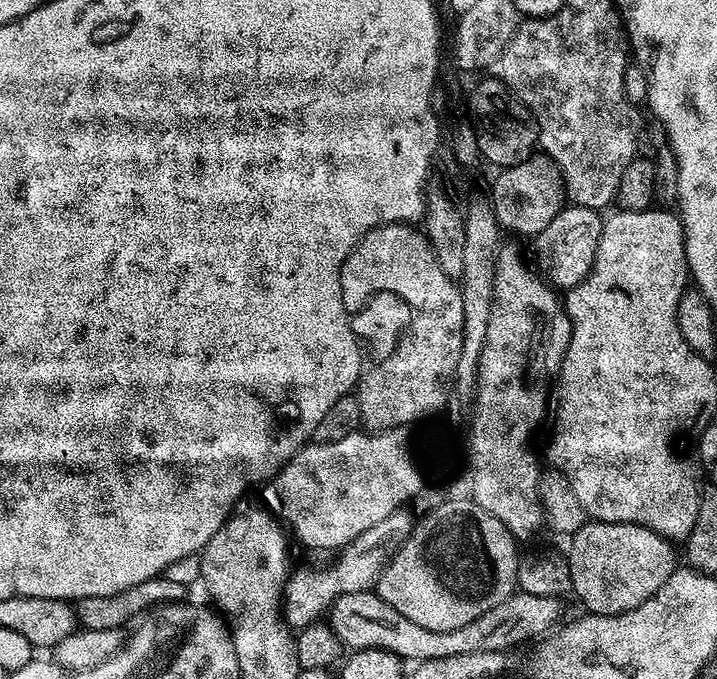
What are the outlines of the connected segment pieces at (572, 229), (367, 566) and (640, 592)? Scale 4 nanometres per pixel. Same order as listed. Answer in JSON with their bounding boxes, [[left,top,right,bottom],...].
[[531,206,604,290],[282,510,414,629],[566,522,678,616]]

